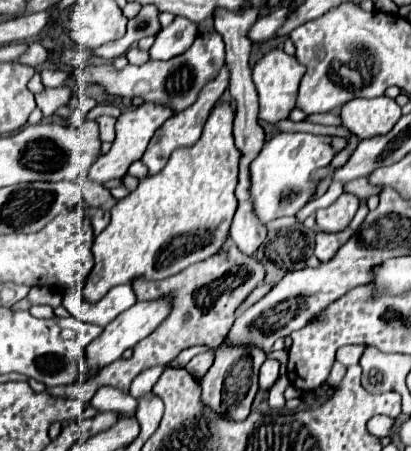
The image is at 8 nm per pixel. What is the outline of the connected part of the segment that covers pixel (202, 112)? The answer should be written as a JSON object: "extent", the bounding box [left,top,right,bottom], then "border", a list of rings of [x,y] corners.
{"extent":[142,66,230,174],"border":[[[224,66],[224,68],[218,72],[218,76],[216,76],[210,84],[206,84],[206,86],[200,90],[198,100],[196,100],[192,106],[188,106],[188,108],[182,110],[182,112],[176,112],[176,114],[154,134],[154,138],[150,140],[150,146],[146,148],[146,152],[144,152],[144,156],[142,156],[142,162],[148,166],[150,174],[156,174],[158,170],[162,170],[162,168],[166,166],[170,154],[172,154],[176,148],[192,146],[192,144],[200,138],[202,128],[204,128],[204,124],[206,124],[206,118],[208,118],[210,110],[214,108],[214,104],[218,102],[218,98],[224,94],[224,90],[226,90],[226,86],[228,86],[228,78],[230,78],[230,72],[228,72],[228,66]]]}

